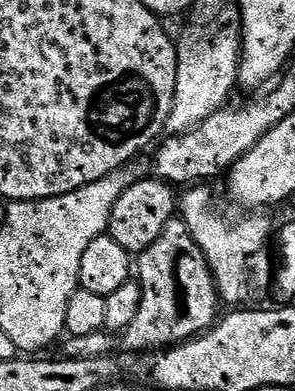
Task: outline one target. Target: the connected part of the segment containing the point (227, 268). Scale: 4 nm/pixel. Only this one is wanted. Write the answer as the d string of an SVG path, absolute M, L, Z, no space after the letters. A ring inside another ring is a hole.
M192 185L187 188L185 195L181 194L178 199L178 215L184 220L189 233L194 237L194 241L202 249L202 253L208 262L208 268L212 270L212 280L216 282L216 293L221 300L228 305L244 305L248 299L248 262L263 249L268 243L268 238L273 238L274 227L264 213L248 213L245 219L223 219L220 216L220 207L216 204L216 199L212 196L212 191L208 185Z

